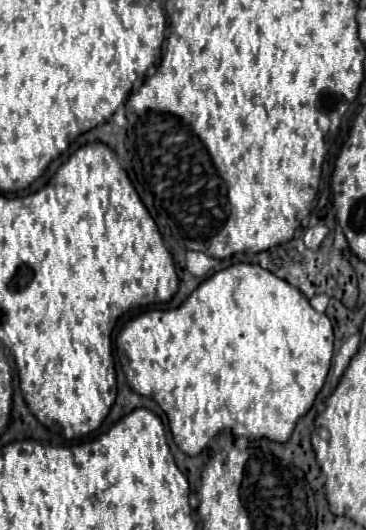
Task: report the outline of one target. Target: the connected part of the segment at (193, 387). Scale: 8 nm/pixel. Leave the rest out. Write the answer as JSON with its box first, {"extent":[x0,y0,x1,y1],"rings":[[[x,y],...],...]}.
{"extent":[116,263,332,457],"rings":[[[238,263],[232,265],[228,269],[222,269],[218,273],[214,273],[212,277],[208,277],[196,291],[192,291],[192,295],[178,307],[178,309],[154,309],[154,311],[146,311],[140,313],[138,317],[130,319],[124,329],[118,333],[116,337],[116,355],[118,361],[122,365],[122,371],[126,375],[128,385],[144,395],[154,399],[162,411],[168,415],[168,423],[170,423],[170,431],[174,437],[174,443],[190,457],[200,455],[220,433],[224,431],[232,431],[234,437],[246,437],[246,439],[268,439],[274,443],[288,443],[296,423],[312,409],[316,395],[322,391],[324,383],[326,383],[326,375],[330,371],[330,361],[332,361],[332,323],[324,313],[318,313],[310,307],[308,299],[290,283],[286,283],[284,279],[278,279],[274,273],[262,269],[260,265],[248,265],[248,263]]]}

